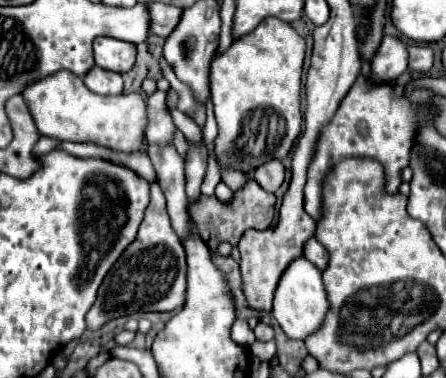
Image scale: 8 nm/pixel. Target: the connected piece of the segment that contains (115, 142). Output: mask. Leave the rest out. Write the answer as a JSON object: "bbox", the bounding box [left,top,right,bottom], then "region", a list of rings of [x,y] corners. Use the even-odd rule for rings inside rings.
{"bbox":[24,70,148,152],"region":[[[60,70],[34,82],[24,90],[24,98],[30,106],[34,122],[44,136],[64,140],[64,142],[96,142],[100,146],[118,152],[144,152],[144,136],[148,126],[148,106],[142,94],[118,94],[118,96],[98,96],[84,88],[80,76]]]}

